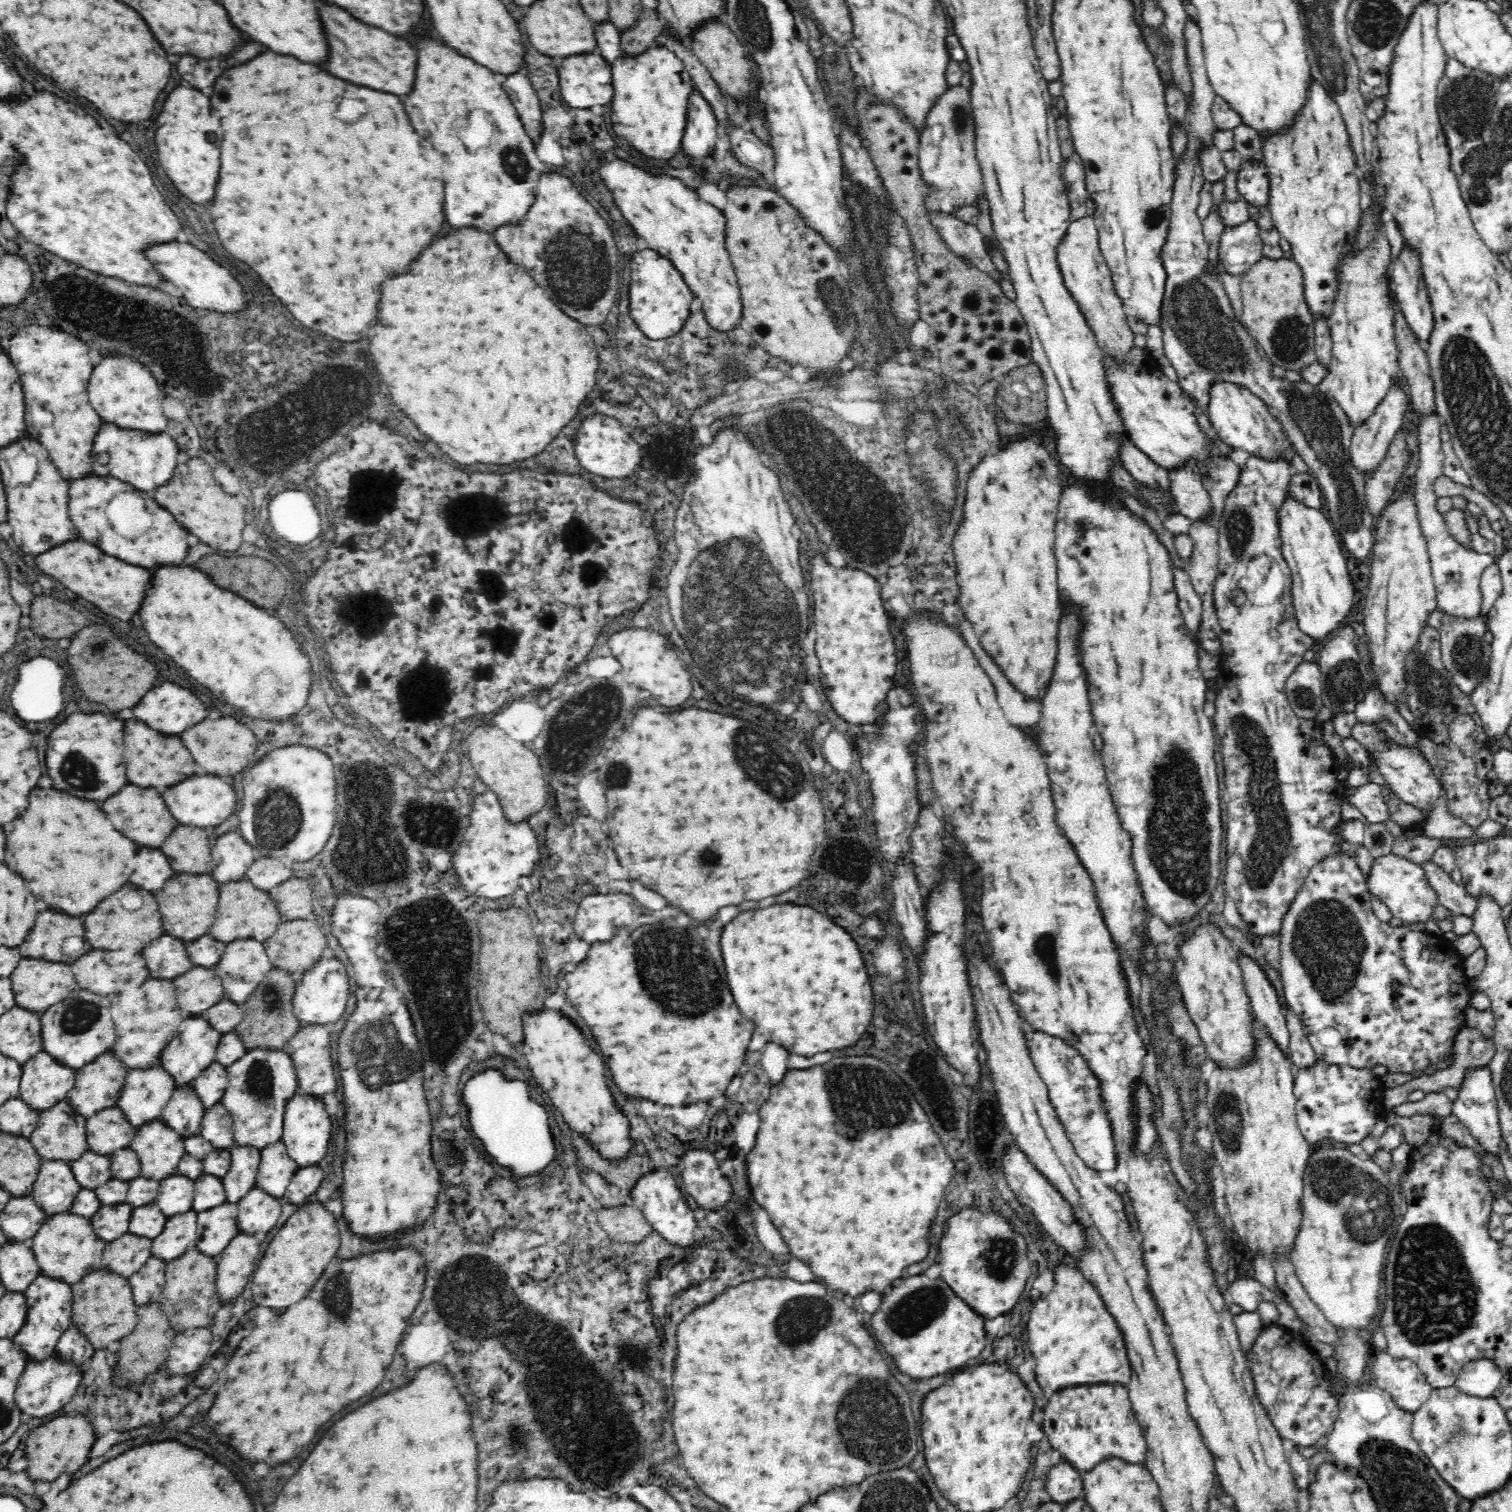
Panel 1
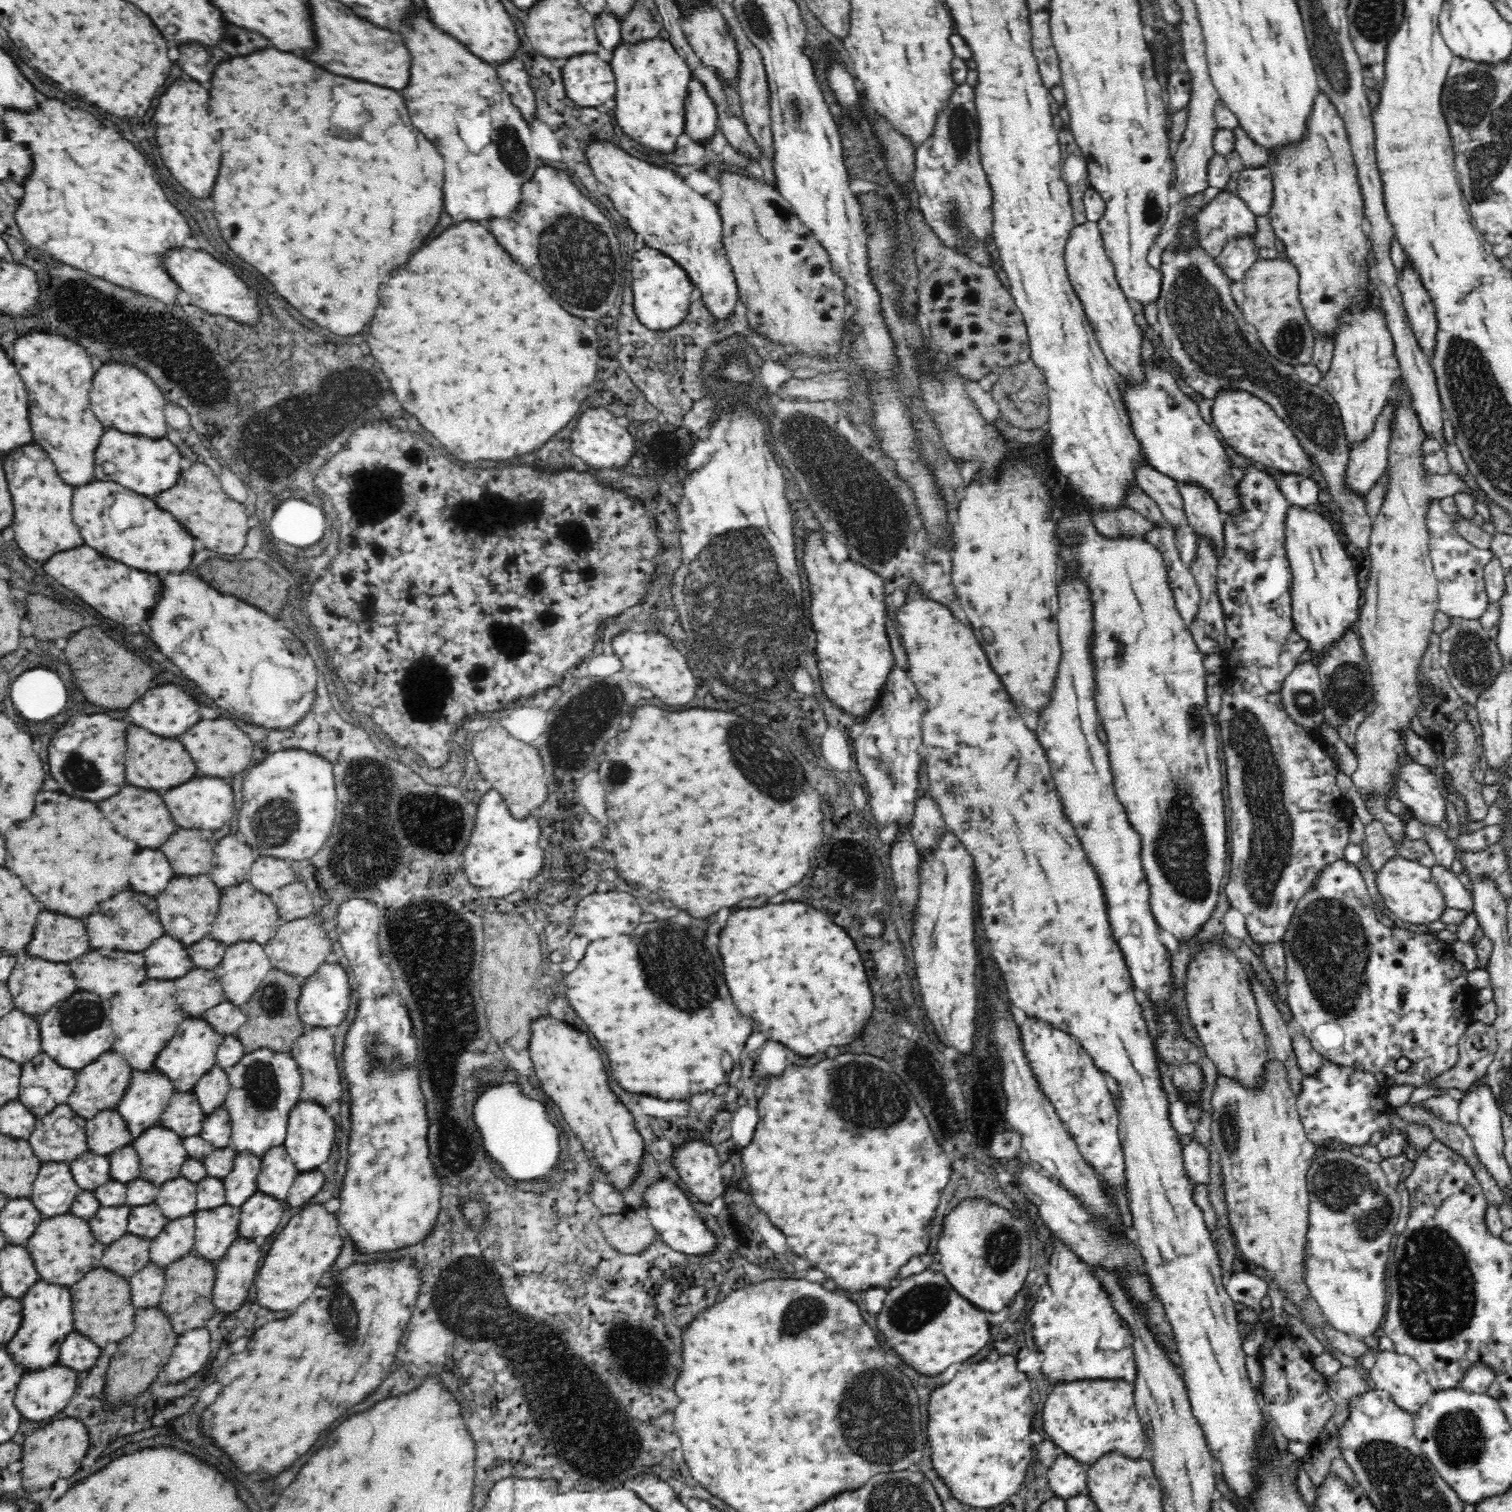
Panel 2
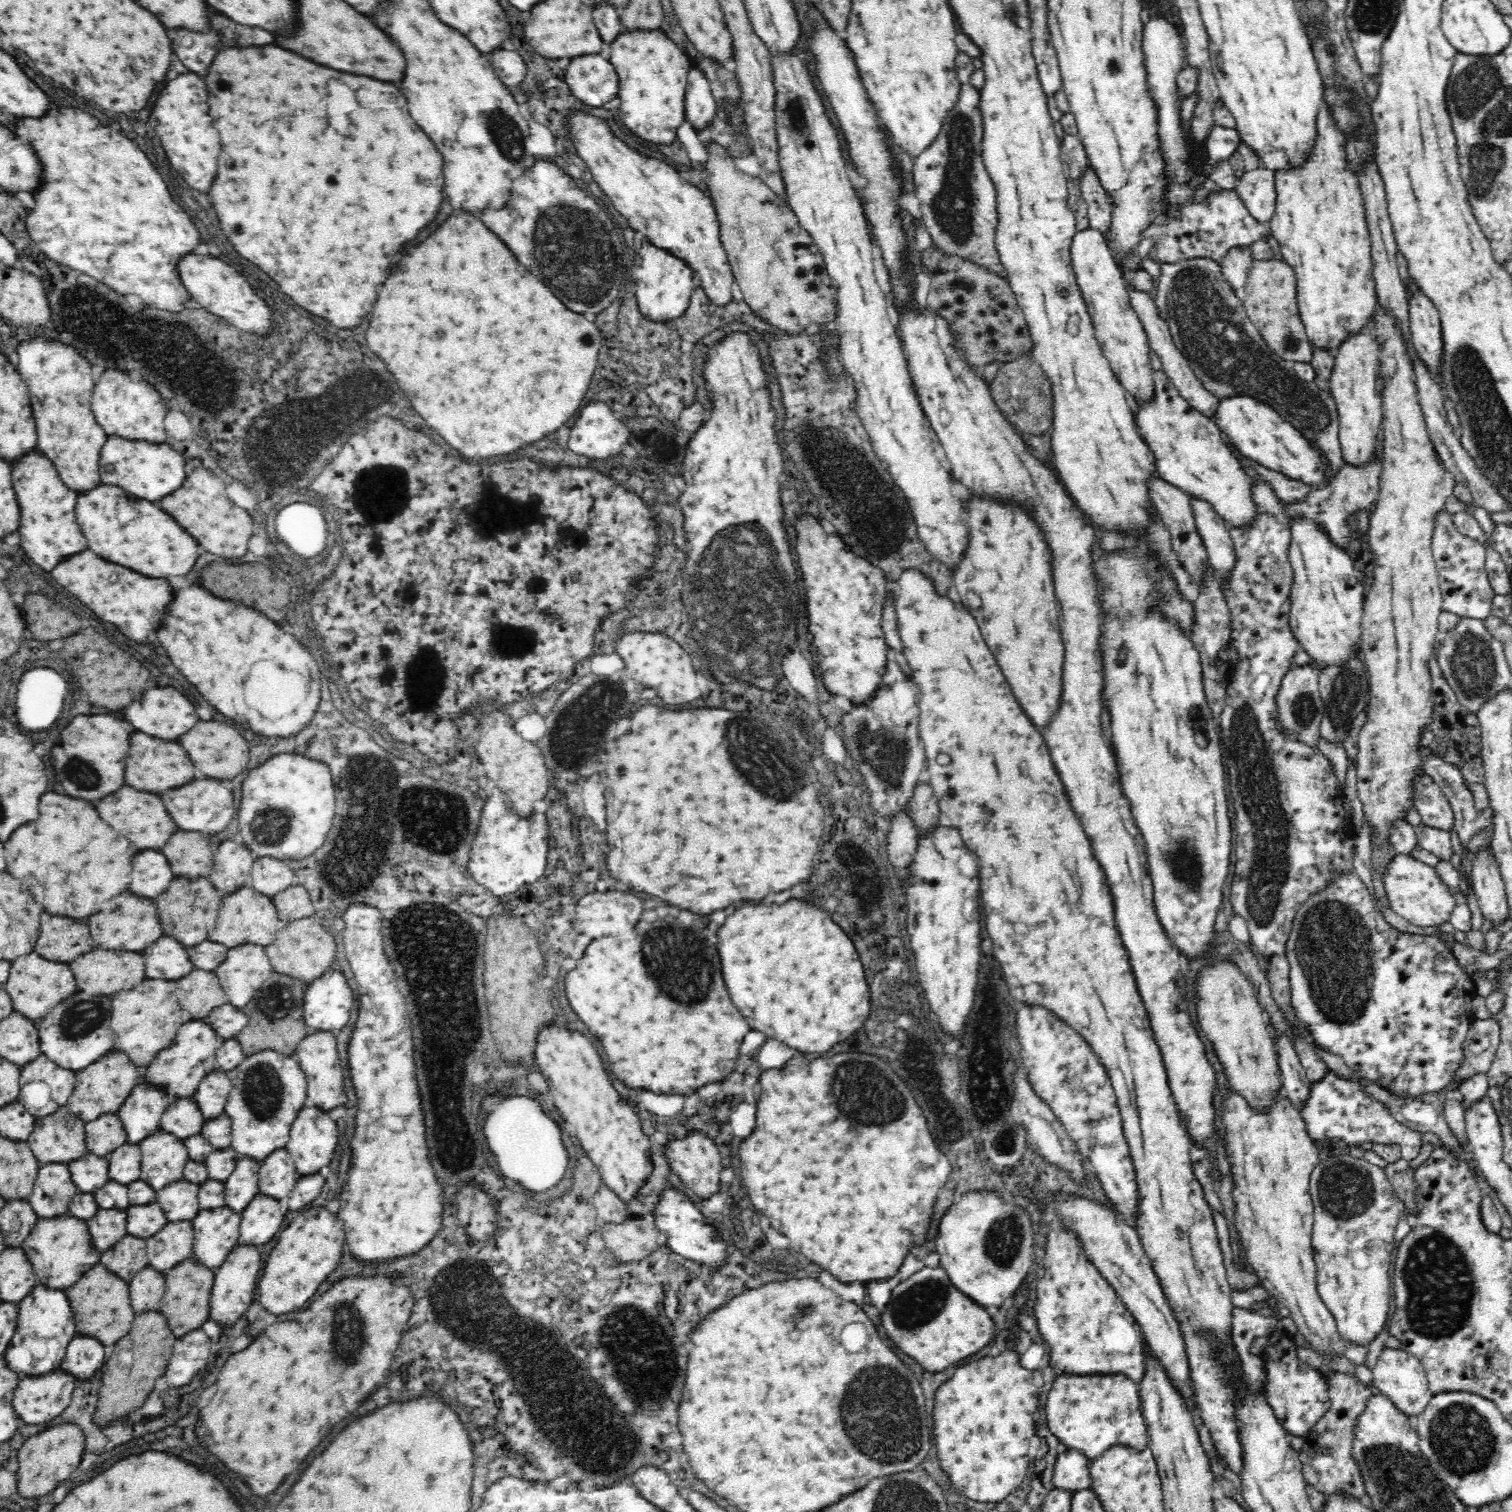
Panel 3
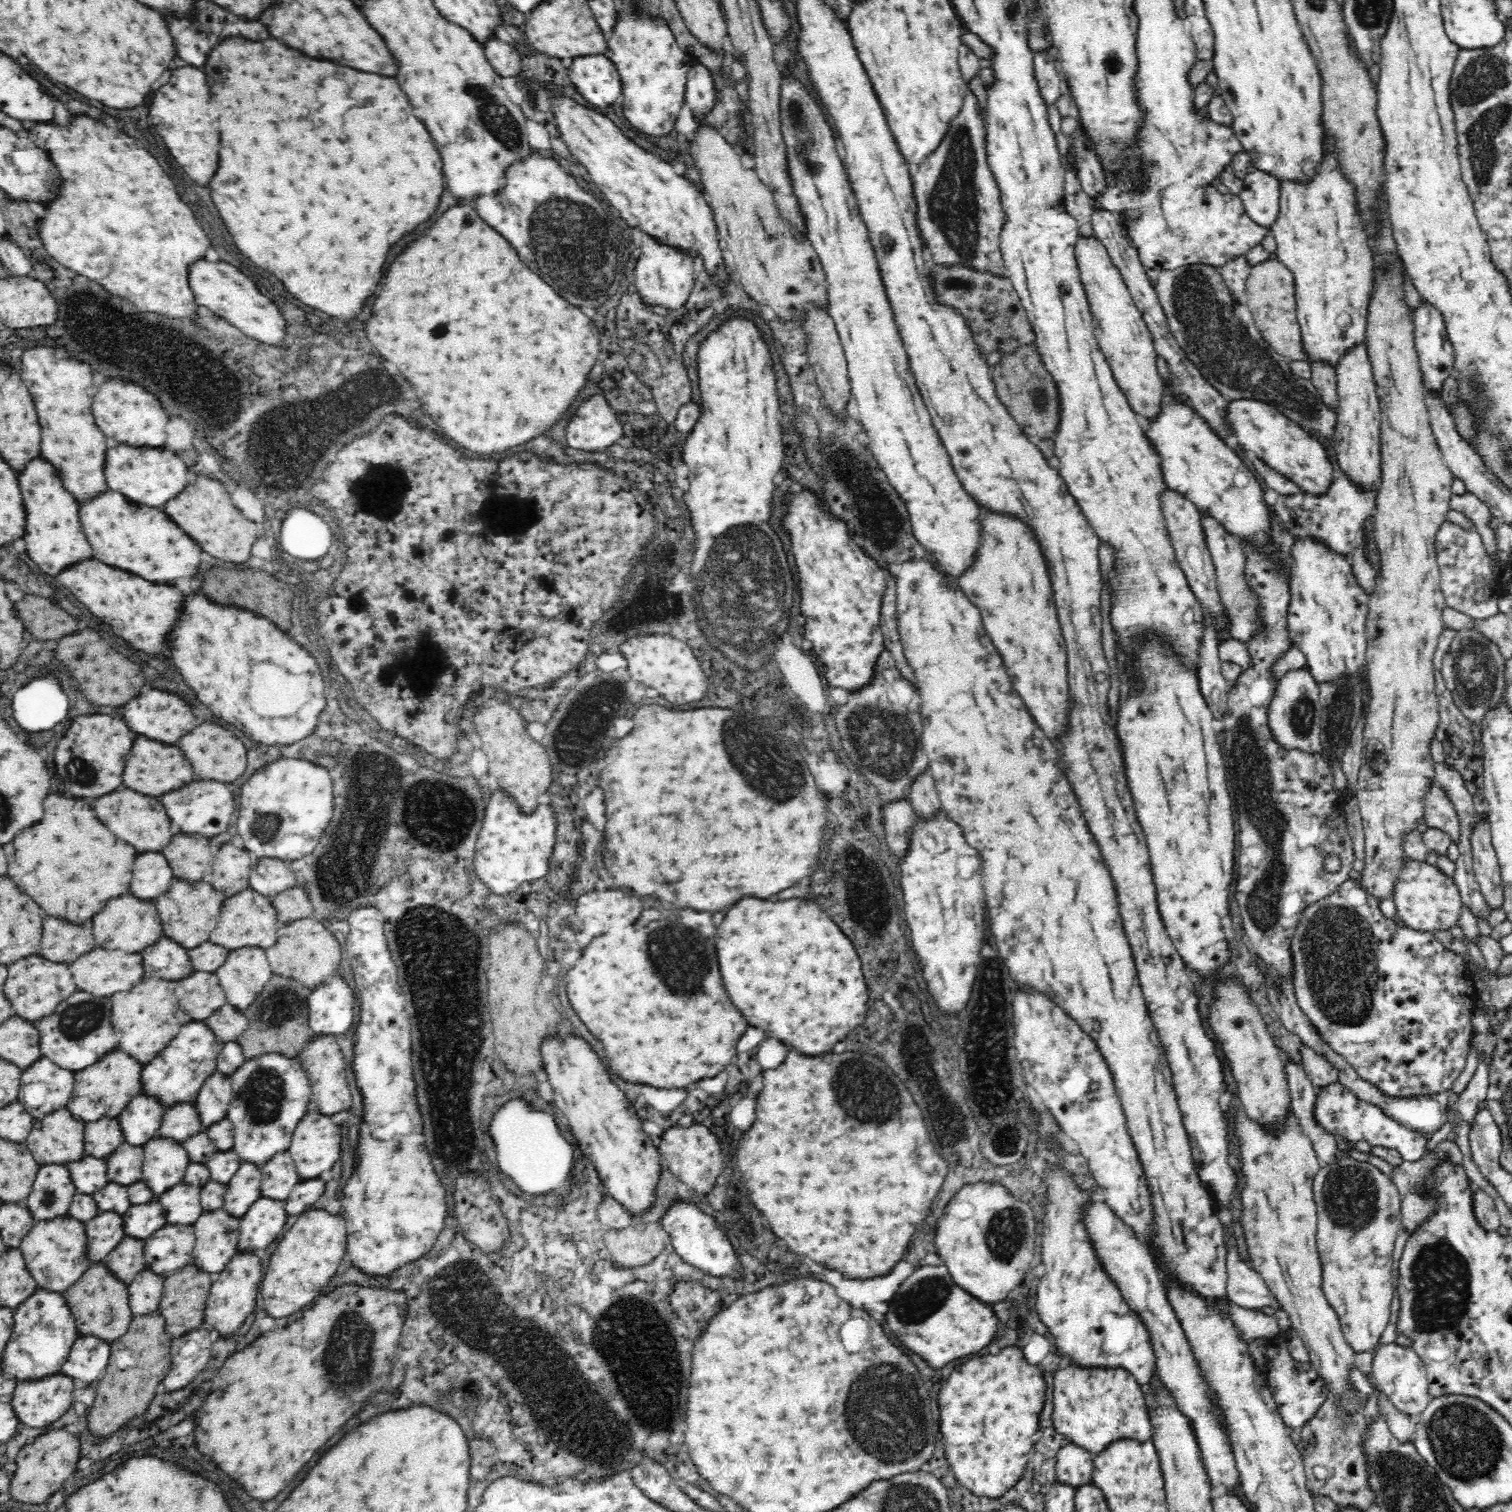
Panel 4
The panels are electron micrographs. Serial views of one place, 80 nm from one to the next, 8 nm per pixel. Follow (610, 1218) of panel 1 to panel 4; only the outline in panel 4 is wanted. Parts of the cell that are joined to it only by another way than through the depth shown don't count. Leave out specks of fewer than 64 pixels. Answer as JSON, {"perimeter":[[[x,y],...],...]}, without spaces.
{"perimeter":[[[635,1222],[626,1230],[606,1228],[604,1242],[616,1265],[643,1268],[651,1264],[670,1242],[669,1234],[658,1222]]]}

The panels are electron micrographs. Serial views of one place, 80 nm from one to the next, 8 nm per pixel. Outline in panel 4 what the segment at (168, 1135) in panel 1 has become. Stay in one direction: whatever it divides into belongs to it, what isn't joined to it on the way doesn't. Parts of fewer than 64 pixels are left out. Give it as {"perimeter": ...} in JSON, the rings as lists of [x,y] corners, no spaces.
{"perimeter":[[[150,1140],[144,1152],[144,1182],[156,1198],[184,1180],[190,1159],[182,1144],[174,1144],[172,1140]]]}

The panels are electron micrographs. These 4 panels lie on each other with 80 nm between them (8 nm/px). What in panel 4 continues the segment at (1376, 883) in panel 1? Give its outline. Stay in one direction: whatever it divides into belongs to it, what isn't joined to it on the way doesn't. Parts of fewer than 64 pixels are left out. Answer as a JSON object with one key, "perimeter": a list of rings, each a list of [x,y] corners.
{"perimeter":[[[1410,860],[1406,869],[1398,880],[1394,890],[1393,902],[1397,914],[1408,927],[1418,932],[1436,932],[1436,930],[1450,930],[1458,927],[1465,904],[1460,896],[1454,877],[1446,875],[1436,865]]]}

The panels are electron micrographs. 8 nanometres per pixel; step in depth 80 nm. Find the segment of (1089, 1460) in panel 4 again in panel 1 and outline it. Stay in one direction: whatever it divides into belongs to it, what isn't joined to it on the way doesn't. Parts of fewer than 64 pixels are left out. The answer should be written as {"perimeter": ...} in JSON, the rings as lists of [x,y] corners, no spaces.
{"perimeter":[[[1061,1458],[1058,1464],[1044,1467],[1041,1476],[1052,1500],[1066,1504],[1078,1497],[1085,1498],[1081,1474],[1070,1461]]]}

